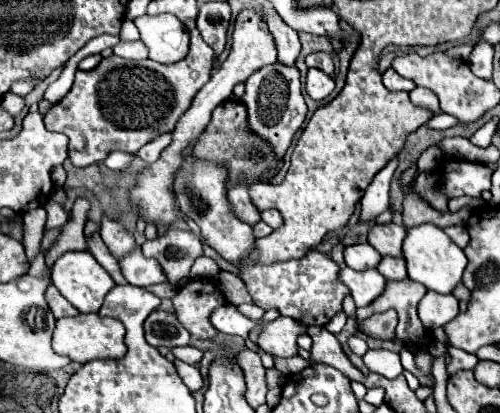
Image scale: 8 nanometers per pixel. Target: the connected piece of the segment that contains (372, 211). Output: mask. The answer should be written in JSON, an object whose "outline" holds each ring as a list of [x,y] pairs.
{"outline":[[[390,160],[370,182],[362,196],[362,216],[360,222],[370,222],[374,220],[380,212],[388,208],[388,190],[390,190],[390,180],[394,176],[394,170],[398,168],[398,160]]]}

